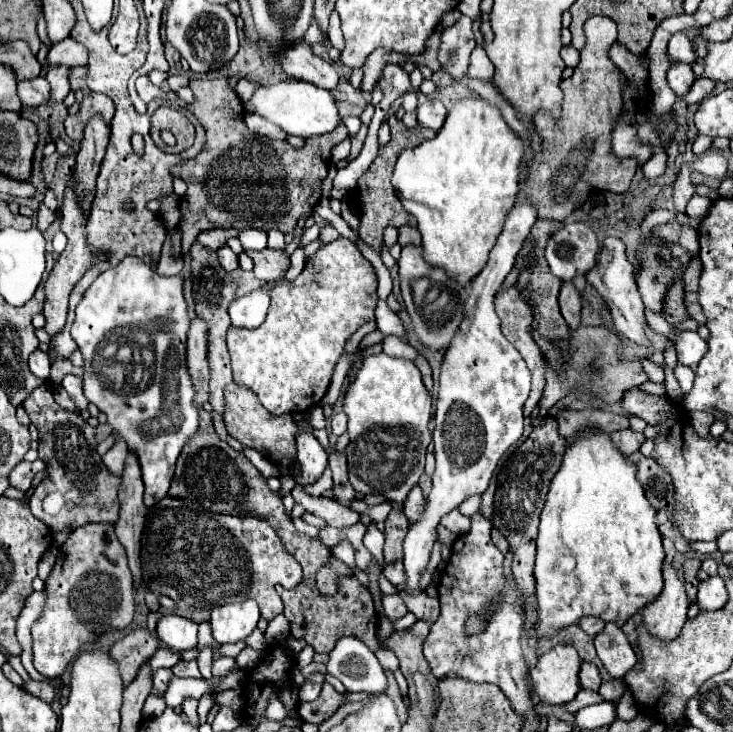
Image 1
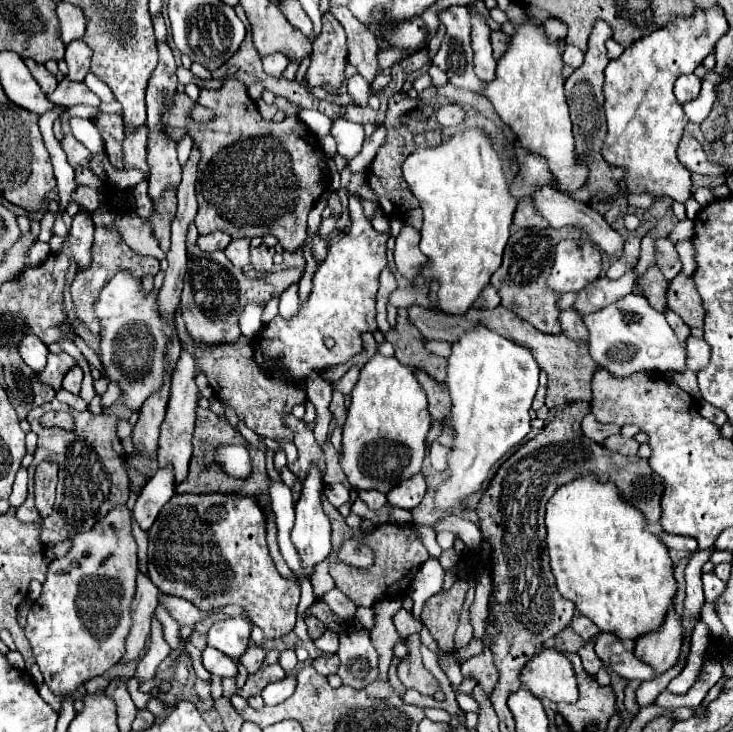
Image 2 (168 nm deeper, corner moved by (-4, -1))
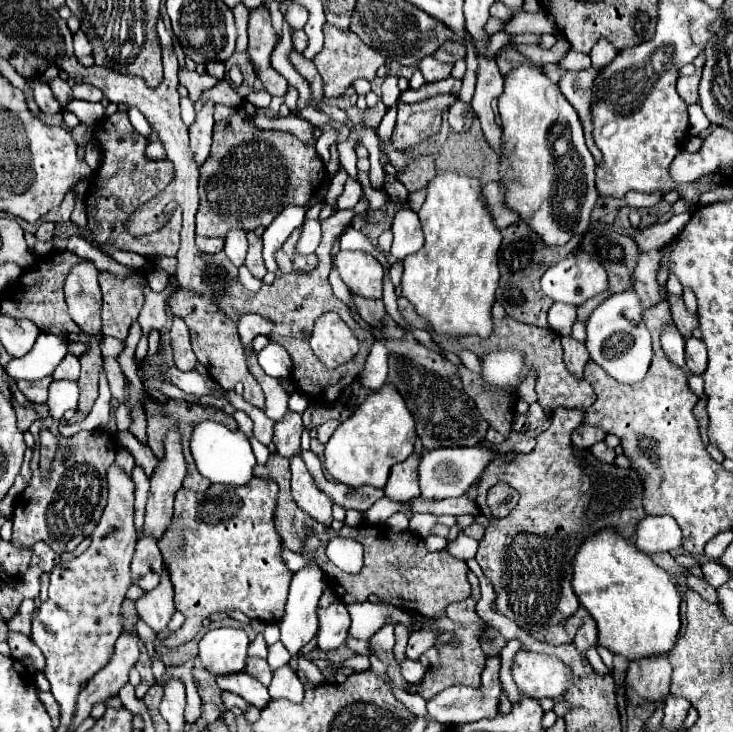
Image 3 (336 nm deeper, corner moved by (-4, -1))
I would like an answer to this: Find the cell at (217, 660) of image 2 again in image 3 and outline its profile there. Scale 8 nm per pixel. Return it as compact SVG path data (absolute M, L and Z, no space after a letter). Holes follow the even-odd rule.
M238 671L238 675L216 675L216 685L220 689L240 695L258 709L266 707L266 703L270 701L268 689L262 683L258 683L254 677L250 677L246 671Z

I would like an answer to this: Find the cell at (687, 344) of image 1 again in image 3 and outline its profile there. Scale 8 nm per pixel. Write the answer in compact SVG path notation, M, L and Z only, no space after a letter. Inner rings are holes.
M696 337L686 339L686 367L688 367L688 371L702 375L706 371L706 363L708 363L708 355L706 355L704 341L696 339Z

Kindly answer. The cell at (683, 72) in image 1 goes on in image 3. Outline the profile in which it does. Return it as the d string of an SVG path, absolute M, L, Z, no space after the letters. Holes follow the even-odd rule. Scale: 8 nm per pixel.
M692 75L692 77L680 77L678 79L678 95L690 105L690 103L698 103L698 75Z

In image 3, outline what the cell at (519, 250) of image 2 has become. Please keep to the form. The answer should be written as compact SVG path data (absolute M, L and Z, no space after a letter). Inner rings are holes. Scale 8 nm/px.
M516 223L510 225L506 229L500 229L502 233L502 245L498 251L498 267L500 267L500 285L496 289L496 301L504 307L506 315L512 319L518 319L520 323L528 323L528 325L538 325L542 329L548 329L548 321L546 321L546 313L552 305L552 299L546 297L540 289L540 277L544 275L544 271L554 263L560 261L562 257L566 257L566 253L574 251L578 247L578 243L582 241L582 237L572 237L566 245L558 245L558 247L544 247L542 239L538 239L538 235L534 235L534 231L530 231L530 225Z

